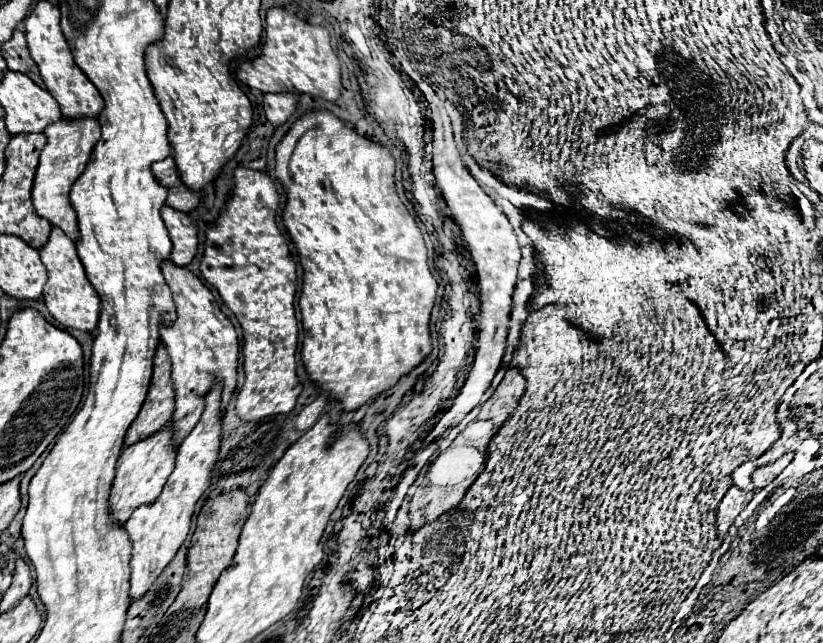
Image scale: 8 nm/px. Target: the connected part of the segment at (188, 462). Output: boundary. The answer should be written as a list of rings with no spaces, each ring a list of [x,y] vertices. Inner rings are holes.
[[[214,386],[210,390],[210,394],[206,396],[206,410],[204,410],[200,422],[178,448],[176,468],[170,474],[168,482],[164,484],[160,498],[154,504],[136,508],[134,514],[130,516],[130,520],[124,524],[124,528],[130,536],[130,542],[132,542],[132,560],[130,560],[130,568],[132,568],[130,598],[132,600],[142,598],[148,592],[148,588],[162,574],[162,570],[170,564],[170,560],[176,556],[178,548],[186,540],[194,506],[196,506],[198,498],[204,494],[204,490],[210,486],[210,472],[218,460],[220,438],[222,438],[220,388]]]

